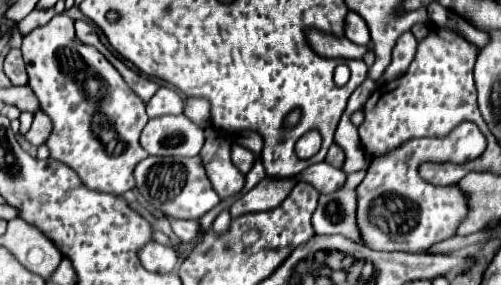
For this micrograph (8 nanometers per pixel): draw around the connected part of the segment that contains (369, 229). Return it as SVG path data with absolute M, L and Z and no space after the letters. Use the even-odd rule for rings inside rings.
M409 139L369 163L365 179L355 189L363 245L381 251L427 251L457 233L471 211L467 193L459 185L431 185L417 173L419 149L431 149L431 143L435 139Z

